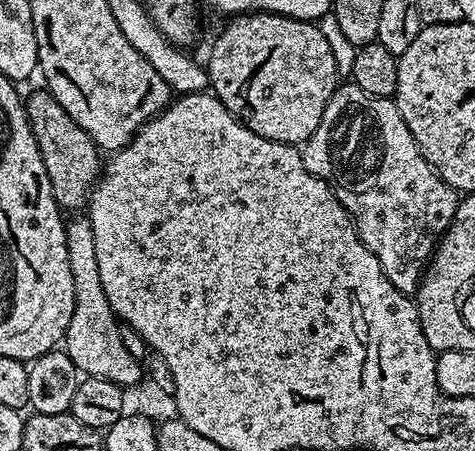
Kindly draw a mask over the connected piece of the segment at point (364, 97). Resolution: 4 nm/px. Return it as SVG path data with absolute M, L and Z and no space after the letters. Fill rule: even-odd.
M351 81L341 82L322 113L322 121L318 121L318 129L314 129L308 142L303 144L302 154L306 169L319 179L325 179L335 191L338 201L351 215L366 249L378 257L378 265L382 265L382 273L386 273L390 285L406 296L415 296L440 236L452 224L458 192L446 185L426 157L422 157L395 102L368 95Z

